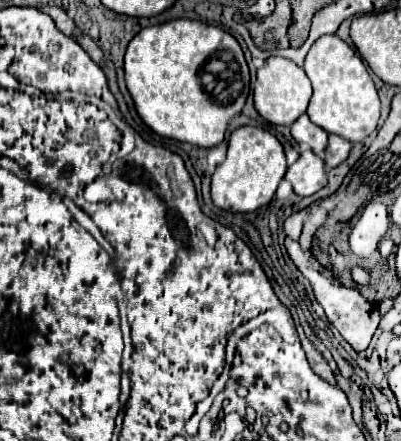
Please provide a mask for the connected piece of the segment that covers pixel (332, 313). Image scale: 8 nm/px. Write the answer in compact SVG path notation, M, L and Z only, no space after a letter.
M286 237L284 245L286 245L286 251L288 251L290 259L294 261L294 265L296 265L296 267L300 269L300 273L310 281L310 285L312 285L312 289L314 289L314 295L316 295L318 303L322 305L322 309L324 309L328 321L340 331L340 335L342 335L356 351L364 351L364 349L368 347L368 343L370 343L370 339L372 339L372 335L374 335L378 323L380 323L380 311L378 311L378 307L372 305L372 303L368 303L358 289L348 289L348 287L336 287L336 285L332 285L320 271L314 269L310 257L302 251L300 243L296 243L296 241L292 241L290 237Z

